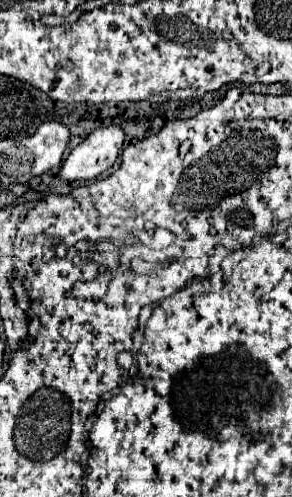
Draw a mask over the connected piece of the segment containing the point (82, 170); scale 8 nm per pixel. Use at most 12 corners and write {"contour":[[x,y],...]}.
{"contour":[[97,128],[61,166],[69,182],[95,180],[115,164],[125,134]]}

